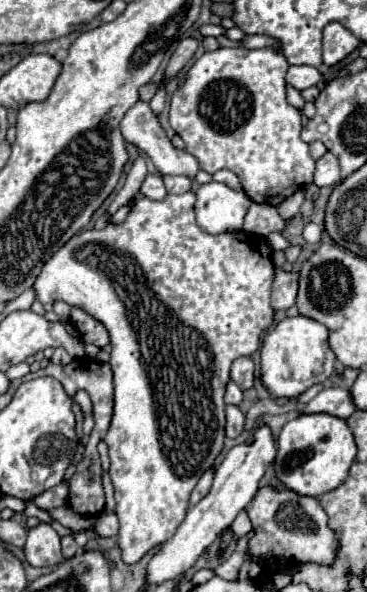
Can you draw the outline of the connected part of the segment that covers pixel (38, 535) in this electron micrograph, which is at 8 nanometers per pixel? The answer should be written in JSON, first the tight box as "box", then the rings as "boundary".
{"box":[25,522,63,568],"boundary":[[[41,522],[35,528],[29,528],[27,544],[25,544],[25,558],[31,566],[43,568],[43,566],[57,566],[63,562],[59,534],[53,530],[51,524]]]}

